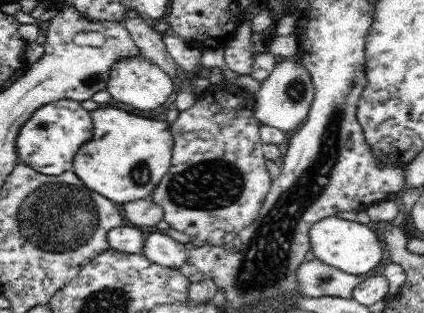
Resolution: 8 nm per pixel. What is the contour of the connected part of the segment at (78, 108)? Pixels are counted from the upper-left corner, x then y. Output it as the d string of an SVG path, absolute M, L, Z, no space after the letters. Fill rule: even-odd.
M61 98L40 106L26 123L21 125L17 135L17 154L19 161L29 165L38 173L59 176L73 169L76 152L94 137L91 111L82 107L78 101Z

